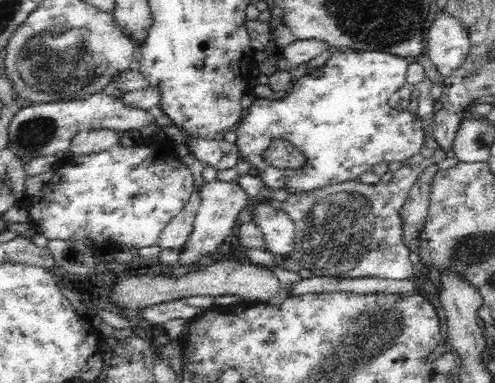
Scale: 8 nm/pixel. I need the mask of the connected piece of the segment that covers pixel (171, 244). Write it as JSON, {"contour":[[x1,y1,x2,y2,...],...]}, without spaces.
{"contour":[[198,189,193,190,187,206,165,226,161,232,157,245,168,250,181,250,182,246,190,240,194,230,194,221,201,204]]}

